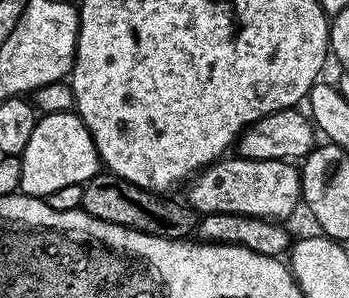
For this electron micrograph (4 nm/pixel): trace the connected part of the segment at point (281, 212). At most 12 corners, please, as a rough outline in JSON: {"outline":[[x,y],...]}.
{"outline":[[226,156],[188,186],[201,216],[286,220],[301,171],[284,160]]}

